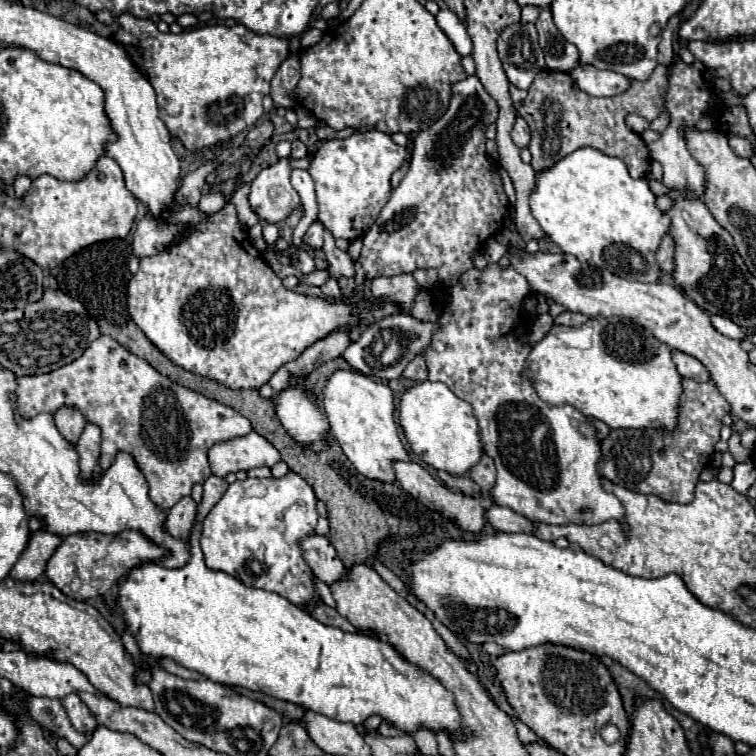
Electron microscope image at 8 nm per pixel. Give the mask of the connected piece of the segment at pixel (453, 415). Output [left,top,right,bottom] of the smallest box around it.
[400,382,482,474]

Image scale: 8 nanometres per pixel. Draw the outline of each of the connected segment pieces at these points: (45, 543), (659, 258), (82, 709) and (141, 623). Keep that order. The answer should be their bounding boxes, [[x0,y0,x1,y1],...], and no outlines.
[[12,530,62,582],[656,234,674,272],[62,694,98,734],[116,536,460,734]]

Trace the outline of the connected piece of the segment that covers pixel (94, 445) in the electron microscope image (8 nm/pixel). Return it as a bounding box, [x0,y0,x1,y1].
[78,424,100,480]

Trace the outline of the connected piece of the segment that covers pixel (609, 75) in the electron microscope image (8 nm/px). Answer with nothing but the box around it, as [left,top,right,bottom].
[568,66,630,96]

